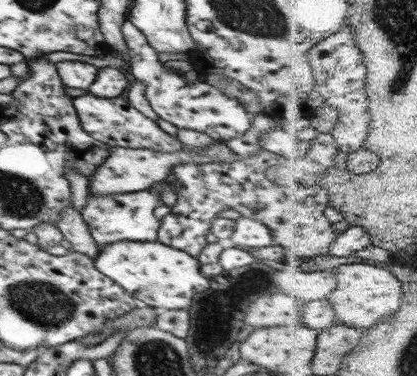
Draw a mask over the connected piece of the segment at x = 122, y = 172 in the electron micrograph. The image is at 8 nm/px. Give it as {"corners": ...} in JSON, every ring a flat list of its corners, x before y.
{"corners":[[113,148,109,156,97,166,90,179,89,194,123,194,145,190,154,183,168,180,168,175,175,165,185,163,213,163,211,157,202,153,161,153,151,149]]}

